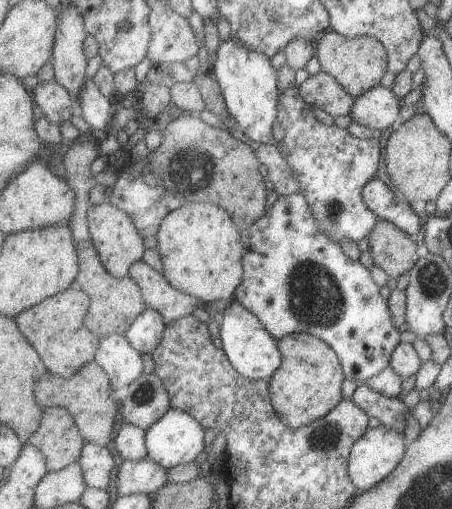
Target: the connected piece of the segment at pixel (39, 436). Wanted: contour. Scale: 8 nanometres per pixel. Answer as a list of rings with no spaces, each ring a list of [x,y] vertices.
[[[66,407],[46,410],[42,426],[30,442],[44,451],[52,471],[80,463],[88,443],[76,417]]]

